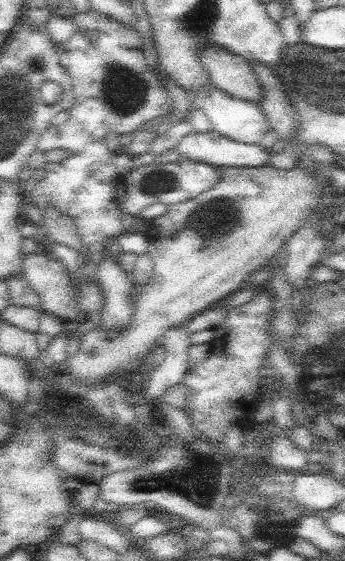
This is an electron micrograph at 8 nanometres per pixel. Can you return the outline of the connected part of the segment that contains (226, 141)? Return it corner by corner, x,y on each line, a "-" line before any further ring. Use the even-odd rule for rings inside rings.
214,129
210,132
190,132
176,149
177,157
198,159
217,167
264,166
272,153
264,145
236,142

